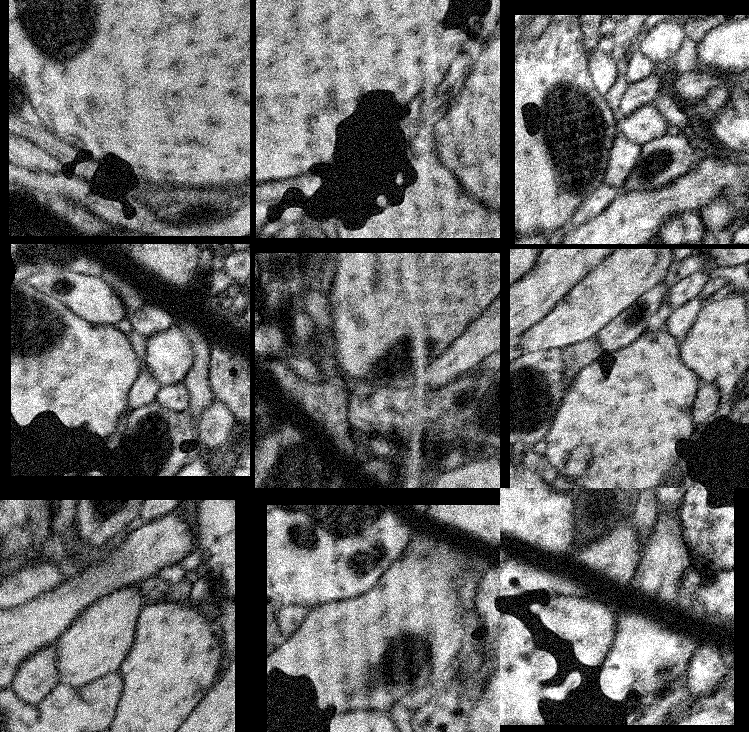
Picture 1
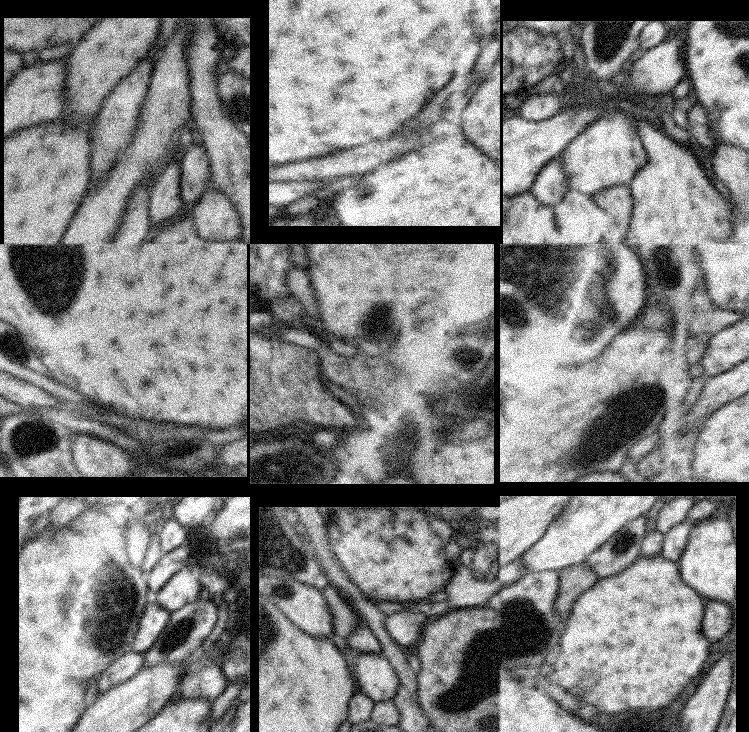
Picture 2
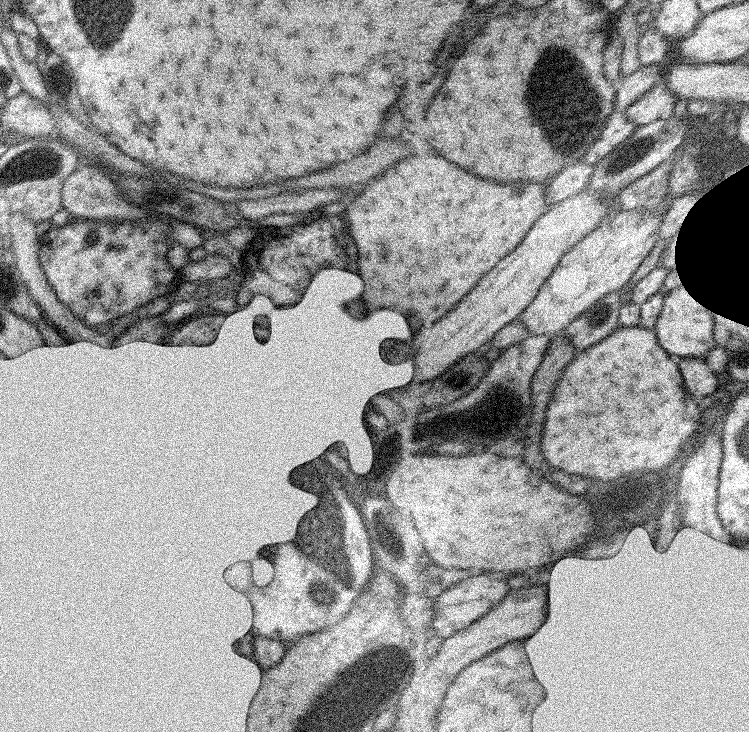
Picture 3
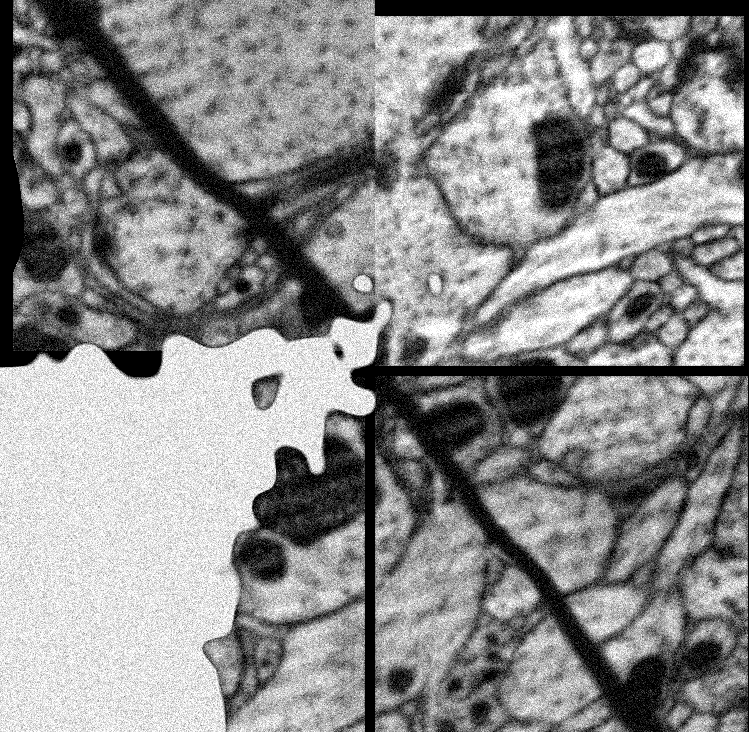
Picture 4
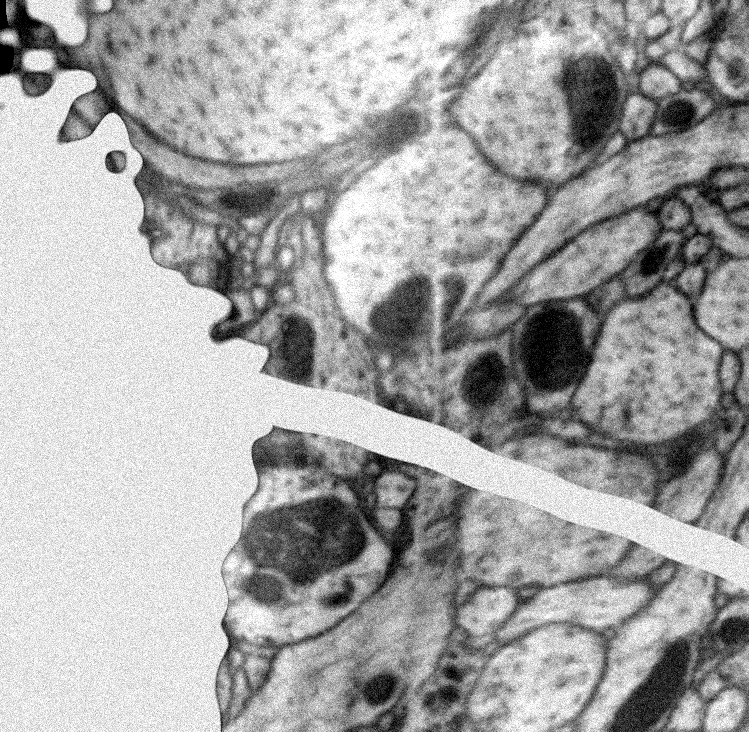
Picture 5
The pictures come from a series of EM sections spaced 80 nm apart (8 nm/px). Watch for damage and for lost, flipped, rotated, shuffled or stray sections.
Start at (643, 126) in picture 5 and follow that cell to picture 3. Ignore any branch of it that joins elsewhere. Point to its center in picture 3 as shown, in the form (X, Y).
(620, 129)

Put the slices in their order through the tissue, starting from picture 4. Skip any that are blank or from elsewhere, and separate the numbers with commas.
4, 5, 1, 2, 3

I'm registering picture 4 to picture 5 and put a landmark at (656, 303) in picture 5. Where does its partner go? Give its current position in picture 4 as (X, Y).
(634, 352)

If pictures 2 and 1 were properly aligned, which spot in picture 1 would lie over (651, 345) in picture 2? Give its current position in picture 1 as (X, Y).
(416, 584)

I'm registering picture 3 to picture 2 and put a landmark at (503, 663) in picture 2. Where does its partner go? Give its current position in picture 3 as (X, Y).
(487, 443)

